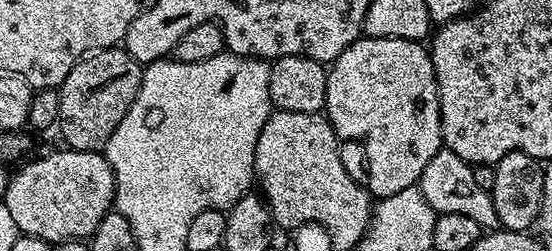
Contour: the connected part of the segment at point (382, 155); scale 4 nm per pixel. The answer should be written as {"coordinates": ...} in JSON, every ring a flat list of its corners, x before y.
{"coordinates":[[355,39,327,68,326,101,324,111,328,124,336,130,341,140,353,139,364,146,368,158,368,194,377,200,394,197,402,189,417,186,422,169,442,149,440,124,440,98,436,74,429,48,423,42,405,39]]}

